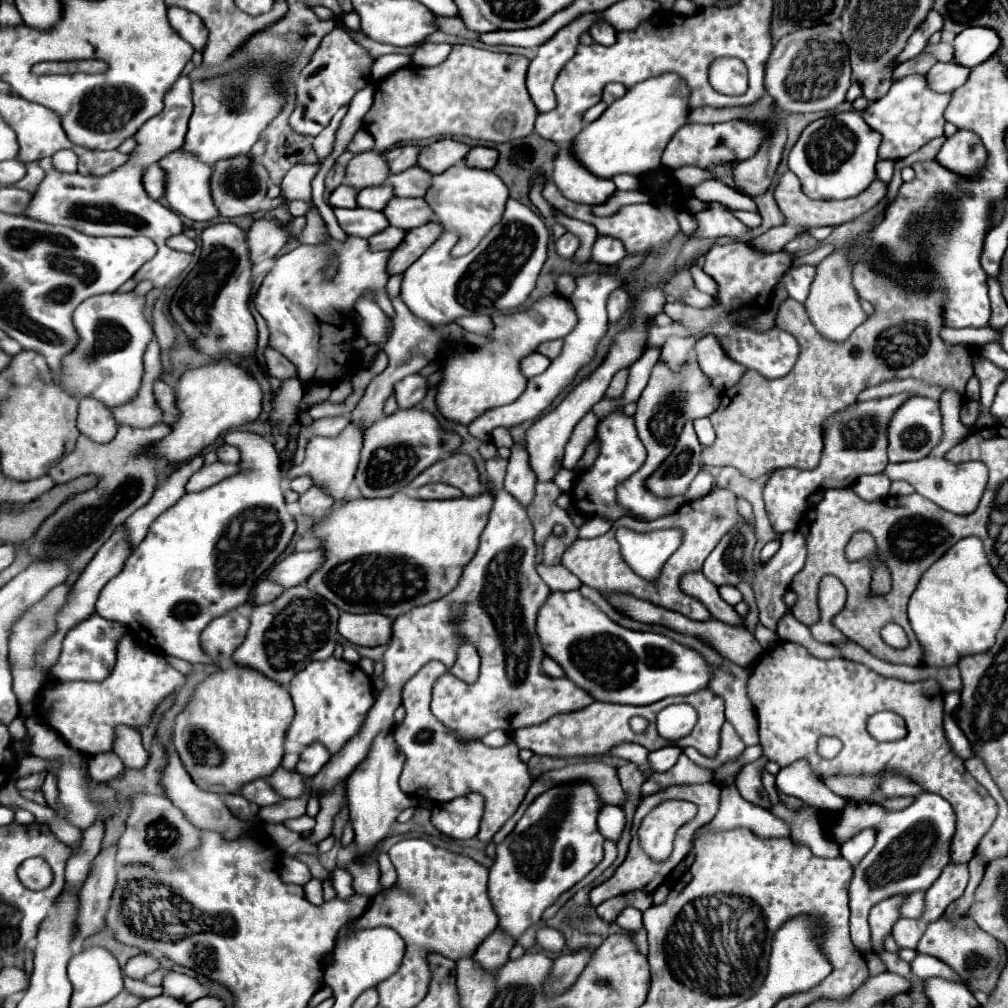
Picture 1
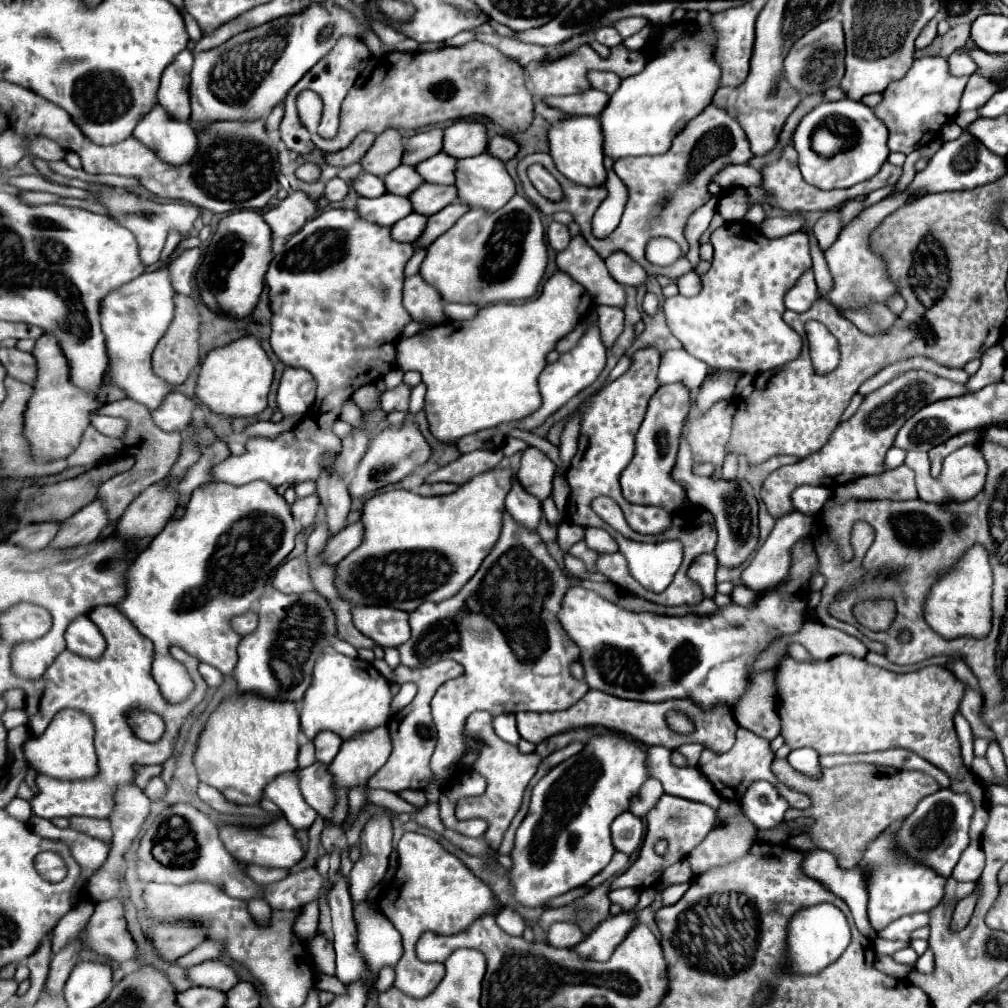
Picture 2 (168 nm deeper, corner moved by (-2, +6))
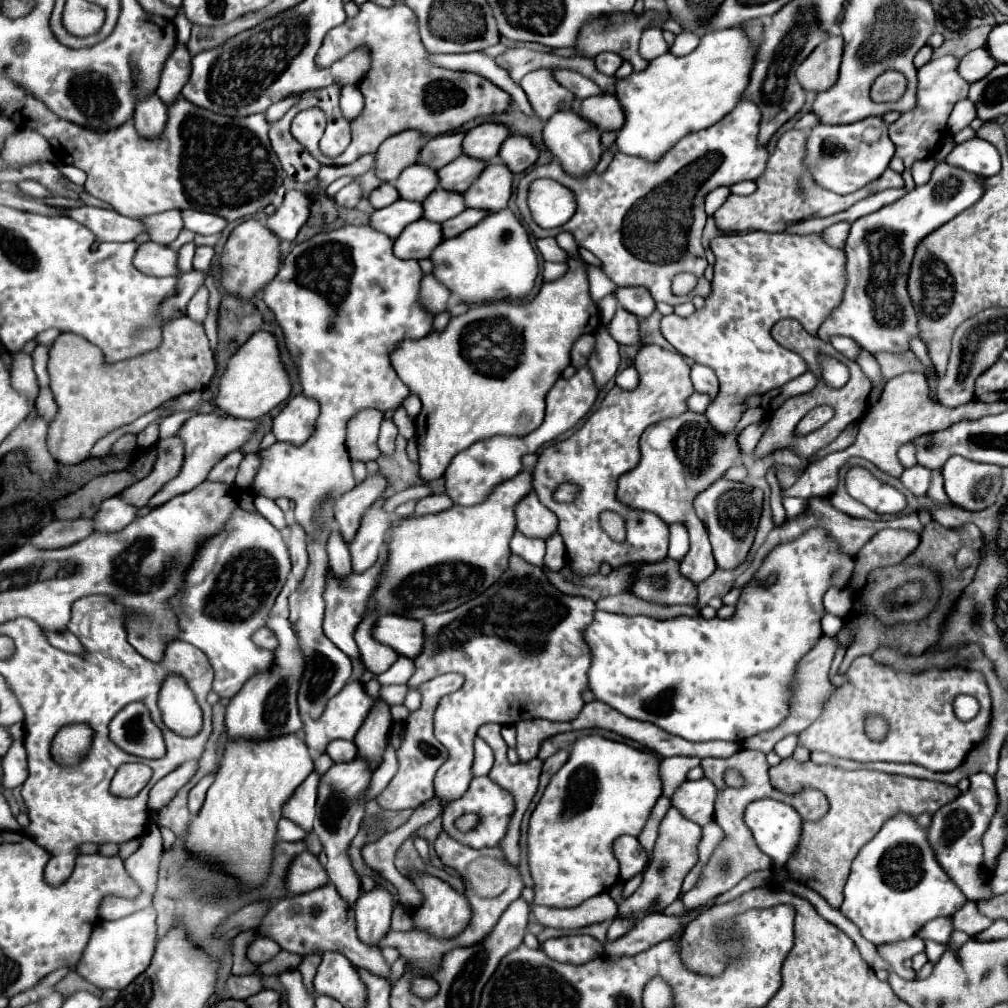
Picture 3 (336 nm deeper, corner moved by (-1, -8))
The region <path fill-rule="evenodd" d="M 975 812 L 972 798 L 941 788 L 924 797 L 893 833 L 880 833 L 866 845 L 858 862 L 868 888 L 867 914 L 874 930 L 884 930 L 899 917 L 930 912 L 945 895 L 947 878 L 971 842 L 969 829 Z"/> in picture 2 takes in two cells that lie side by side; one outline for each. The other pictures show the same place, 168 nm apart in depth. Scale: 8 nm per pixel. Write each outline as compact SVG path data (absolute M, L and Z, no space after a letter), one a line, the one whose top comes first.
M941 788L936 793L924 797L913 813L902 821L897 830L897 843L907 856L929 865L942 877L950 878L963 851L970 845L969 829L974 812L972 798L966 793Z
M897 832L880 833L866 845L863 857L858 862L864 872L868 888L867 914L874 930L884 930L899 917L918 912L930 912L939 905L945 895L947 878L942 877L929 865L907 856L897 843Z

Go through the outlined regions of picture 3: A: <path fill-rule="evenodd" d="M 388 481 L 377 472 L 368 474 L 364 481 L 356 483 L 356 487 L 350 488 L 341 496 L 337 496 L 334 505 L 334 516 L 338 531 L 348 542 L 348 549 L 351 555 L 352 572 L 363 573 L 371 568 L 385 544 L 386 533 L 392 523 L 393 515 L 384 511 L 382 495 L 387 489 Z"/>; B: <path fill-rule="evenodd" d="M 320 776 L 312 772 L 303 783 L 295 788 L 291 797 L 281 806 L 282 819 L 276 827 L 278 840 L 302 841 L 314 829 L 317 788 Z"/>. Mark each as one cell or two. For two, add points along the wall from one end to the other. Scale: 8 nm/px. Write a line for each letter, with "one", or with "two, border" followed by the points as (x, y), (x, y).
A: two, border (381, 499), (377, 500), (362, 515), (356, 531), (347, 541)
B: two, border (282, 818), (291, 820), (307, 834)

